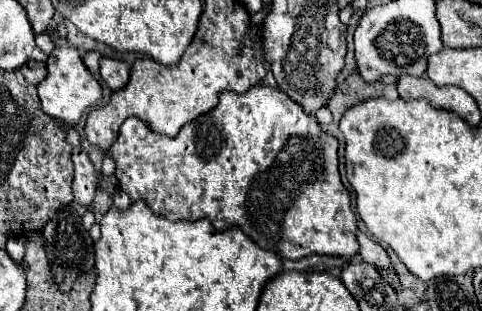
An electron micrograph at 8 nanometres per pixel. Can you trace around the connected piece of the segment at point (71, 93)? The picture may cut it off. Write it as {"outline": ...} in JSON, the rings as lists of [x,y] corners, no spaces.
{"outline":[[[55,47],[53,53],[47,59],[47,77],[45,81],[37,87],[39,89],[39,99],[43,103],[43,111],[53,117],[63,121],[65,125],[75,125],[81,115],[95,107],[101,101],[101,85],[99,81],[87,71],[83,65],[77,49],[73,47]]]}

